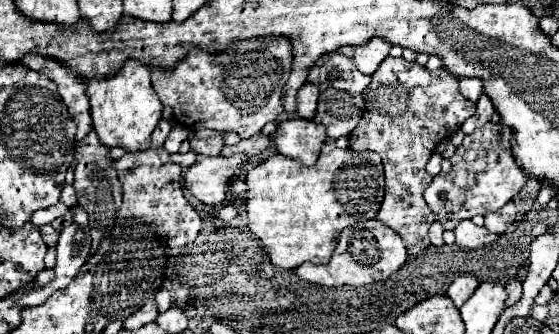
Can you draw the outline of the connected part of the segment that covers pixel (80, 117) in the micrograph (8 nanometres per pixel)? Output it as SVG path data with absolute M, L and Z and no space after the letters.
M27 53L25 57L19 59L19 63L33 71L45 73L51 81L55 81L55 85L59 87L59 95L65 101L69 115L73 117L73 121L77 125L75 139L81 141L91 129L91 115L89 115L85 83L81 83L75 77L75 73L69 73L65 67L61 67L59 61L55 61L51 57L43 57L39 53Z

